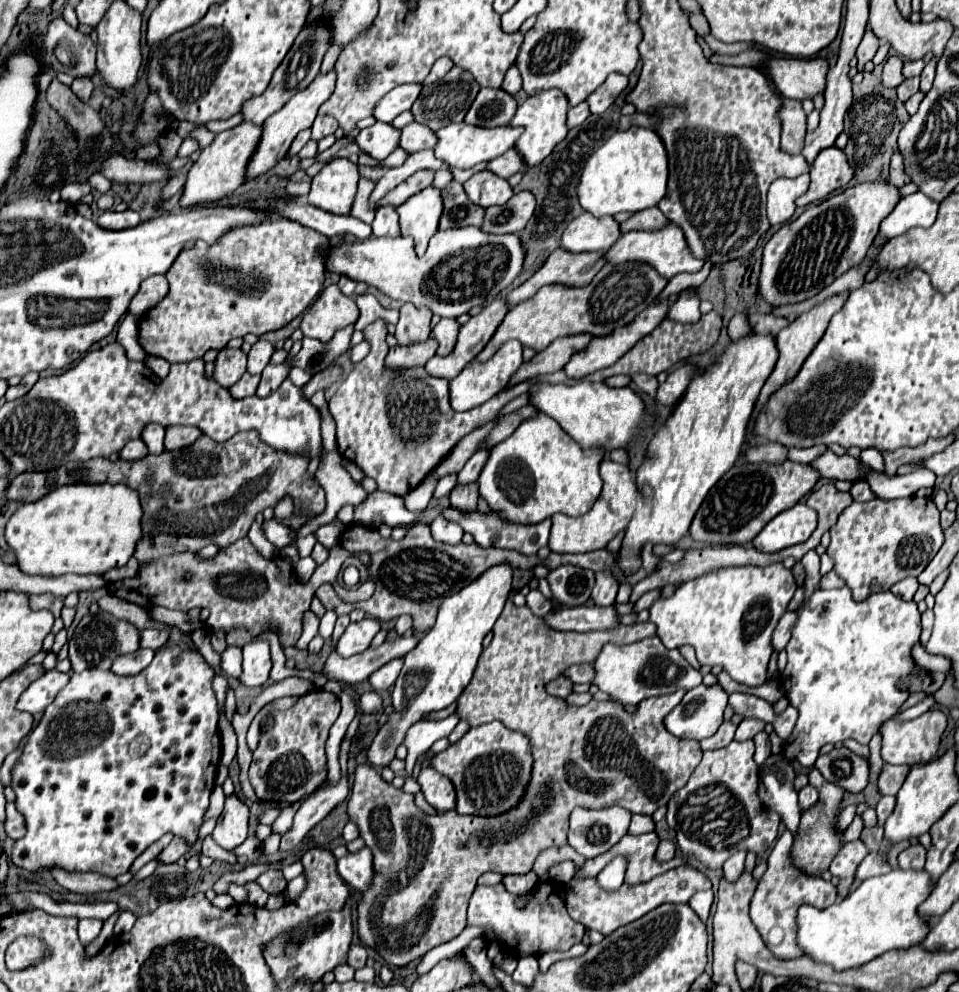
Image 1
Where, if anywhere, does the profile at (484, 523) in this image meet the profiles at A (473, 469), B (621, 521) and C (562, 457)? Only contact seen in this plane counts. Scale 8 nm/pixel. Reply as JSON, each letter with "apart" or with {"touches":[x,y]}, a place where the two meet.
{"A":"apart","B":{"touches":[549,531]},"C":{"touches":[515,523]}}

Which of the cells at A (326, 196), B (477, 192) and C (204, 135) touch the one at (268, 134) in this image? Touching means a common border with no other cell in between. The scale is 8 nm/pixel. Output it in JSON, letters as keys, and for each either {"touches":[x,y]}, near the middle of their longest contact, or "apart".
{"A":"apart","B":"apart","C":"apart"}

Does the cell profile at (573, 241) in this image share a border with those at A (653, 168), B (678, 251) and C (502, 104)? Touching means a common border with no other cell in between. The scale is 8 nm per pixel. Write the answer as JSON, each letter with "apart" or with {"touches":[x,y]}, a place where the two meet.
{"A":{"touches":[597,216]},"B":{"touches":[614,244]},"C":"apart"}

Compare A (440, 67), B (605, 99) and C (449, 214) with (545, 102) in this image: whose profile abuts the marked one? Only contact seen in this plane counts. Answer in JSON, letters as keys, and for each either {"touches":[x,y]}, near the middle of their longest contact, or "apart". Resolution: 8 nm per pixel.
{"A":"apart","B":{"touches":[588,106]},"C":"apart"}

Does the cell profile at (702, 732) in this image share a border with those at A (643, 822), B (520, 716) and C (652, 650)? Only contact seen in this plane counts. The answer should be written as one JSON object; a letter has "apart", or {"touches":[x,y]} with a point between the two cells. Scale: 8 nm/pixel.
{"A":"apart","B":{"touches":[668,730]},"C":{"touches":[694,686]}}

